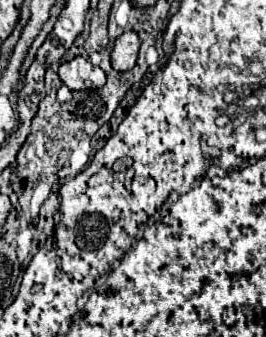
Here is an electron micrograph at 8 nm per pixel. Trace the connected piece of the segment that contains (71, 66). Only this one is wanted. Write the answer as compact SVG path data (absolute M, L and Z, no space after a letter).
M74 57L58 67L58 77L70 89L92 89L102 87L106 83L106 75L100 67L94 67L90 61L82 57Z

